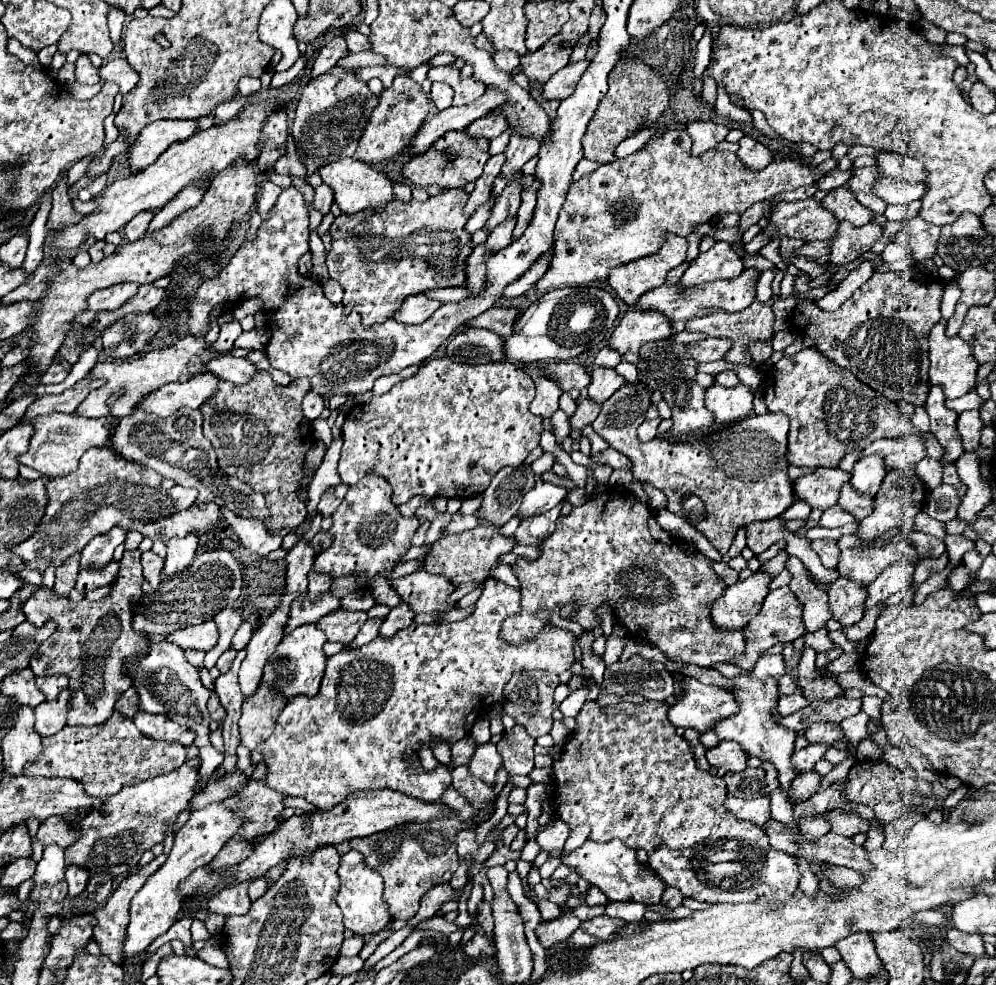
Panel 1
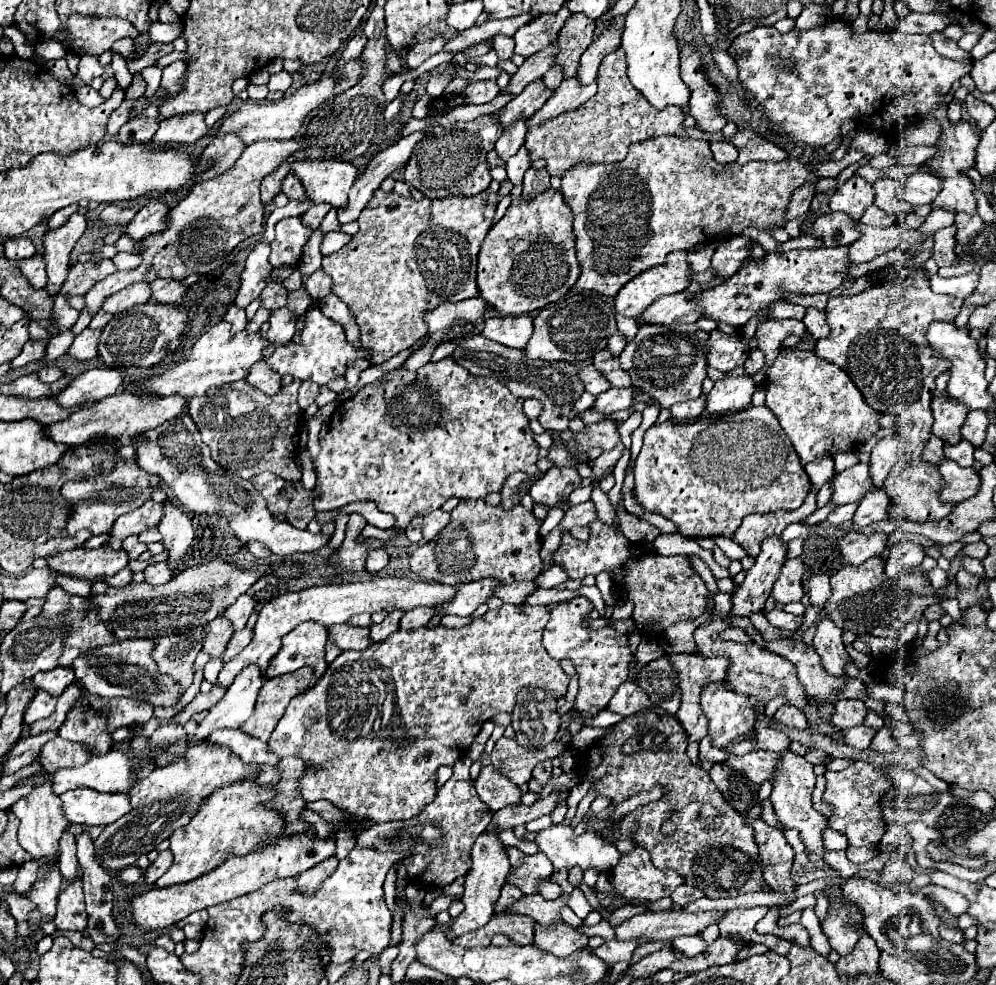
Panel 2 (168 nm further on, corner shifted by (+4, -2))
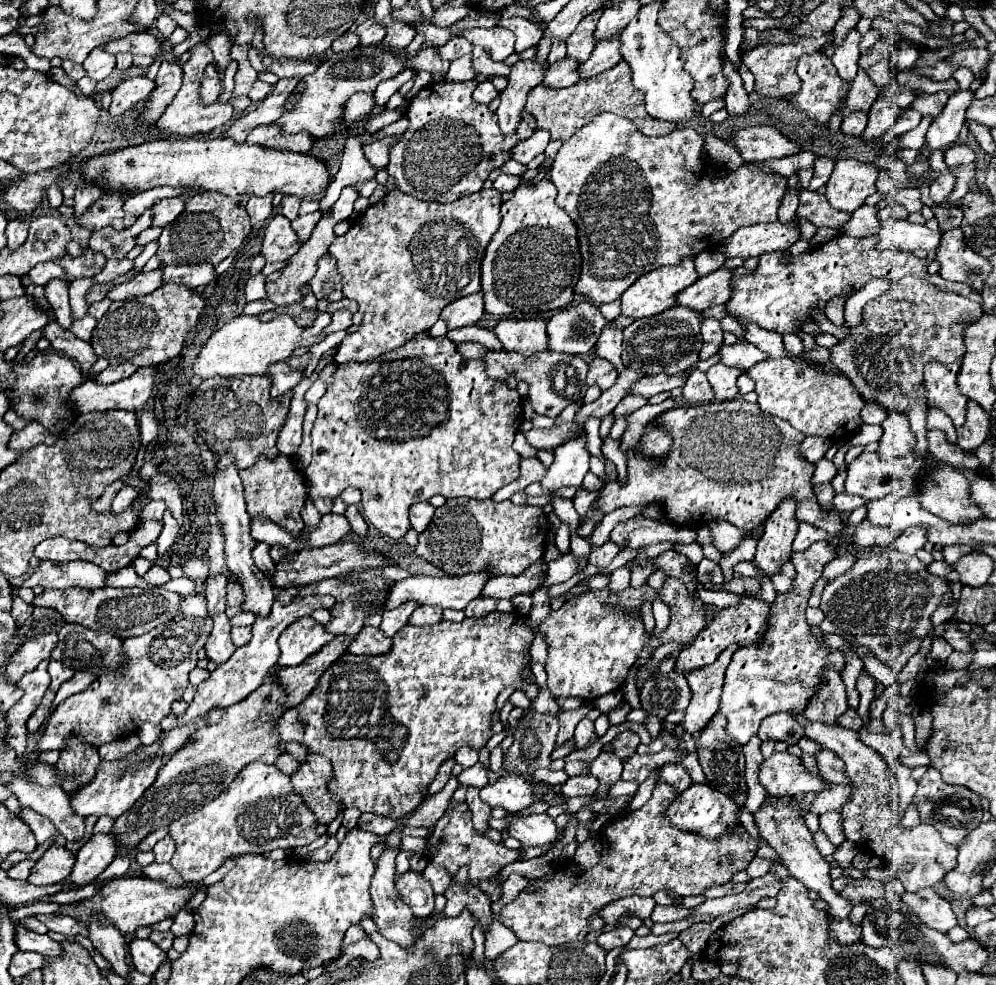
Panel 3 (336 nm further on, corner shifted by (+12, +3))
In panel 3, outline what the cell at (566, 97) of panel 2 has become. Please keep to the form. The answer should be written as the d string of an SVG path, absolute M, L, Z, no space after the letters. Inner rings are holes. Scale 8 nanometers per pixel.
M604 41L604 45L596 45L590 59L584 61L578 69L580 79L590 79L596 77L608 69L612 69L620 61L620 41Z

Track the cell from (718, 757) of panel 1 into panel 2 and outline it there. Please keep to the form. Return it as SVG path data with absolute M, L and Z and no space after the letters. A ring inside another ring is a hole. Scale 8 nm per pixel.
M754 750L744 756L730 756L726 764L734 770L744 772L754 784L764 784L766 780L772 782L772 776L780 764L780 754L768 750Z

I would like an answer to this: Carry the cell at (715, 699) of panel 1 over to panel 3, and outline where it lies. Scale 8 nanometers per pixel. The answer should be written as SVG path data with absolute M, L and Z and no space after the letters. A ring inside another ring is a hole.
M818 541L810 545L806 551L792 551L792 563L796 567L792 593L776 597L774 605L770 607L770 629L766 633L764 645L740 647L734 653L734 659L726 669L726 679L720 697L720 715L728 719L726 735L732 737L734 741L744 745L752 735L756 735L760 721L766 715L804 709L820 683L822 667L834 667L842 671L844 667L842 653L840 651L828 653L828 649L822 649L816 643L816 637L810 633L804 617L810 589L822 575L824 565L834 557L836 553L826 541Z

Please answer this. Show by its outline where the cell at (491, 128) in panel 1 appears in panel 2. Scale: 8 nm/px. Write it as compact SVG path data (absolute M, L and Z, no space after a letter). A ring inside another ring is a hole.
M542 80L528 84L506 108L502 108L498 114L494 114L494 118L498 118L502 128L508 128L518 116L530 118L536 110L540 110L540 106L544 106L544 102L552 96L554 92L550 88L544 86Z

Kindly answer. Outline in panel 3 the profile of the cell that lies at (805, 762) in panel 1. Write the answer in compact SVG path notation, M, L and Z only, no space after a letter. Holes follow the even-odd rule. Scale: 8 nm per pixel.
M822 749L814 757L816 757L816 765L818 765L824 779L828 779L832 783L848 785L848 781L844 781L844 761L840 765L840 757L836 753Z

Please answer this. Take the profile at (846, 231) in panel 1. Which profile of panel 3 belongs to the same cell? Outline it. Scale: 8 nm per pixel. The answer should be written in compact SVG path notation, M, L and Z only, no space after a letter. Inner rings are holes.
M886 219L882 221L882 229L878 233L876 249L900 249L900 251L916 251L926 249L934 251L940 241L940 231L930 231L924 225L910 223L906 219Z

